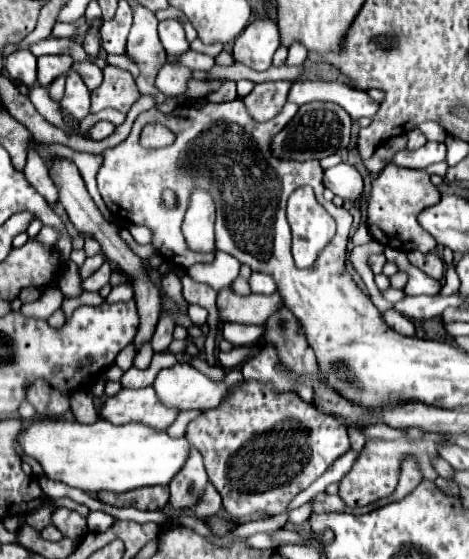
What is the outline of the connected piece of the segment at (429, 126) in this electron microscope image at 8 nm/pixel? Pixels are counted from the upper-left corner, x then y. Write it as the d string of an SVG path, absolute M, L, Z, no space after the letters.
M423 123L421 127L419 127L419 131L429 139L429 141L443 141L443 131L441 131L441 127L437 125L437 123Z

